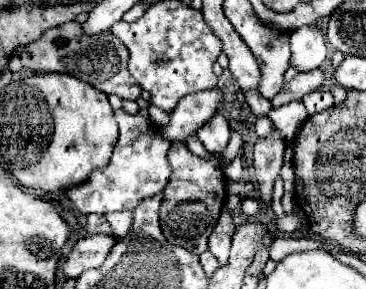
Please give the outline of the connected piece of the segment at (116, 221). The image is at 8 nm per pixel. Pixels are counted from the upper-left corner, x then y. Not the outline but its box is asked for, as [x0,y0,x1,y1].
[105,212,131,238]

